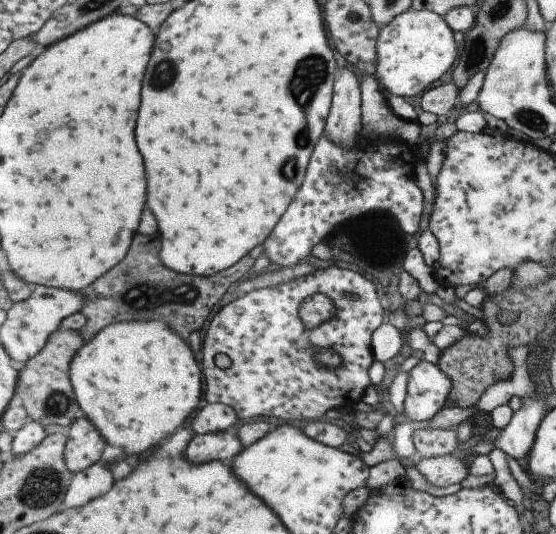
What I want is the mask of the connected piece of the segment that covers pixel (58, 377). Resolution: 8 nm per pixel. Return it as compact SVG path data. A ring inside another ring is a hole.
M61 327L50 337L46 347L37 356L26 362L20 372L16 395L23 398L23 405L31 414L33 421L43 425L56 423L68 430L78 419L77 413L81 406L70 378L70 365L86 342L79 331Z

